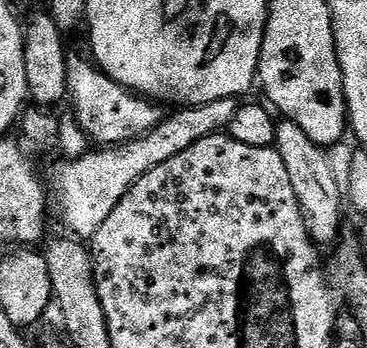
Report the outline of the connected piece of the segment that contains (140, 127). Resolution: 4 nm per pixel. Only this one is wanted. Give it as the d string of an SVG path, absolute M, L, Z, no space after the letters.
M71 54L67 58L69 104L75 107L75 116L84 134L96 140L96 145L118 146L152 132L161 119L160 105L132 92L130 88L123 88L116 80L106 76L98 64L84 56Z

